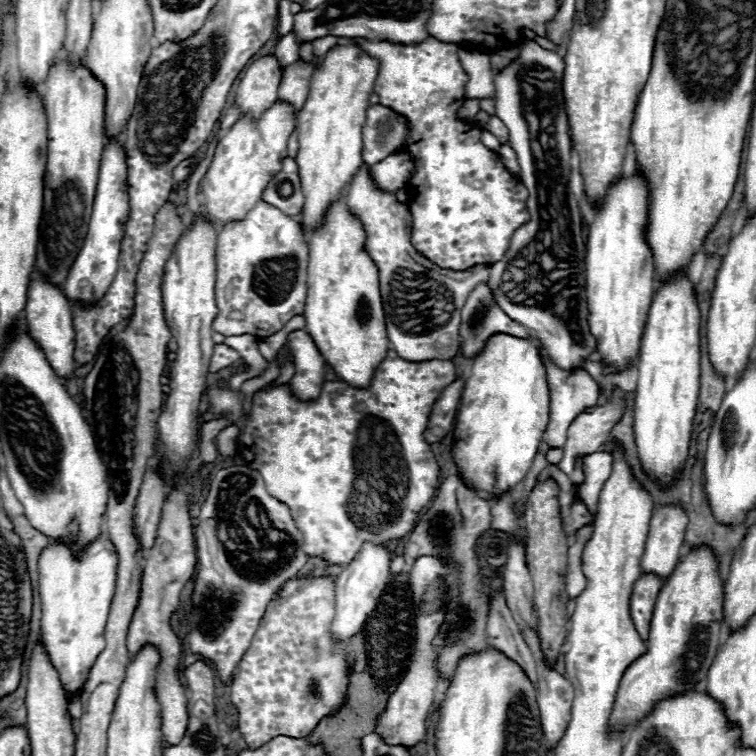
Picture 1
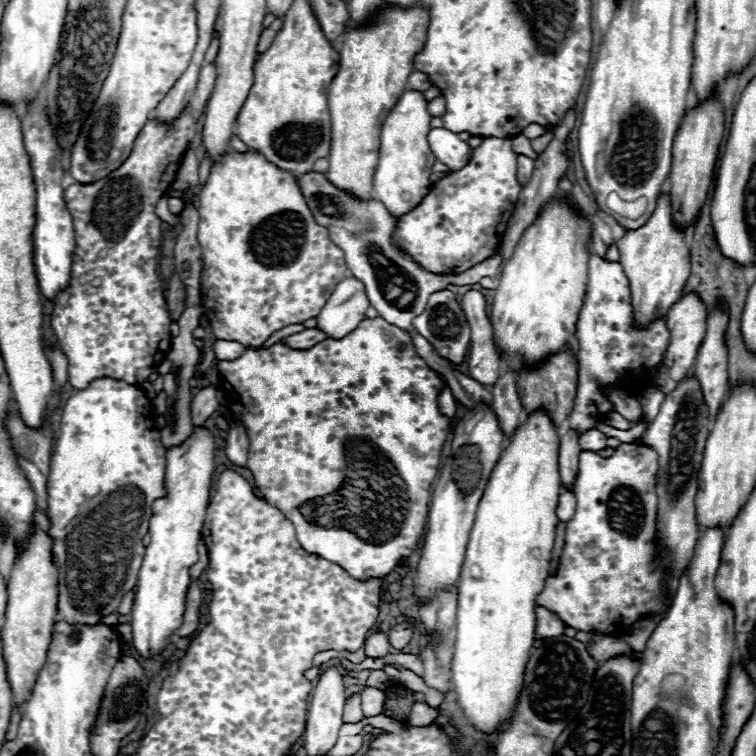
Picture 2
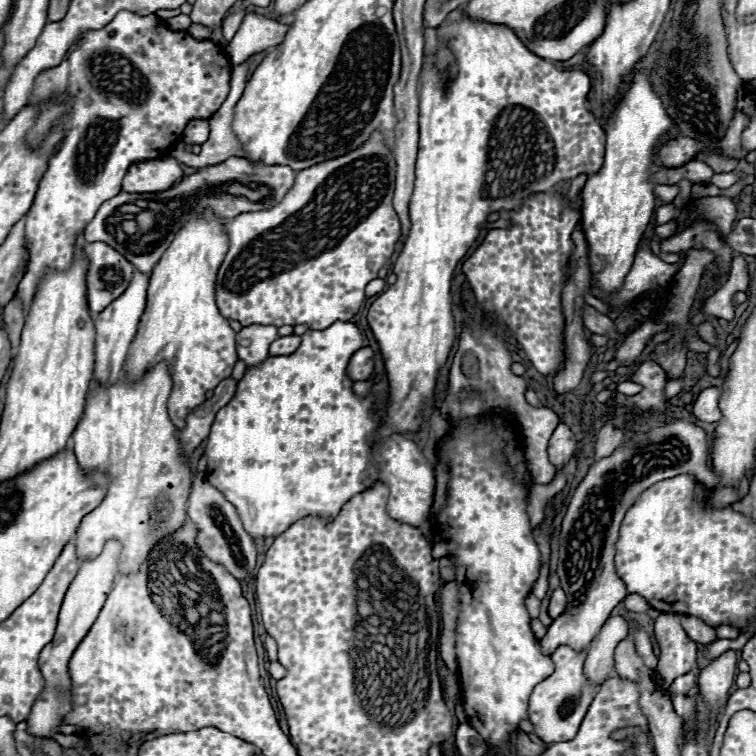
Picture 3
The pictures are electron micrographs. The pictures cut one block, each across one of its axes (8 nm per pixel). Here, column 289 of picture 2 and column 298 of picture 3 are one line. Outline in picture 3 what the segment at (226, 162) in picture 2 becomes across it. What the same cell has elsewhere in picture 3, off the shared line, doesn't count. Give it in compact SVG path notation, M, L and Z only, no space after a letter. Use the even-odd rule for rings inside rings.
M376 130L356 150L300 170L294 186L274 208L242 212L226 220L228 252L214 282L214 298L220 314L242 326L274 324L280 328L304 324L312 330L324 330L336 320L350 320L366 300L366 284L378 278L378 270L390 260L394 244L400 238L400 220L392 208L394 180L394 152L386 146L384 134Z

